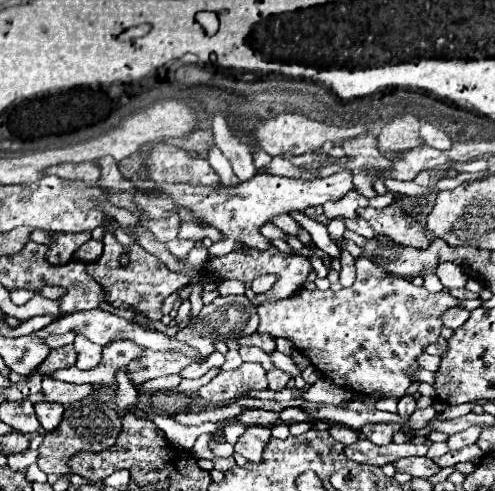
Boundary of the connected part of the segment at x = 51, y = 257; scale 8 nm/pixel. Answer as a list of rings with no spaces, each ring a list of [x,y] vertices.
[[[84,231],[84,233],[58,233],[56,235],[56,243],[50,245],[48,253],[46,253],[46,259],[50,263],[56,263],[56,265],[64,265],[68,263],[74,253],[90,239],[90,231]]]

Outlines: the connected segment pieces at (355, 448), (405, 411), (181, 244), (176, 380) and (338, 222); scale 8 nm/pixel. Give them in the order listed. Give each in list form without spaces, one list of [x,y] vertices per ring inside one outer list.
[[[358,439],[352,445],[344,447],[344,457],[356,463],[368,463],[368,465],[386,465],[392,463],[392,459],[408,457],[408,455],[426,455],[428,445],[396,445],[388,443],[384,447],[378,447],[374,443],[368,443],[368,439]]]
[[[404,395],[400,401],[398,401],[398,413],[402,417],[408,417],[412,415],[416,409],[416,397],[414,395]]]
[[[174,239],[174,241],[170,241],[170,243],[166,243],[168,245],[168,249],[176,255],[176,257],[186,257],[188,253],[190,253],[190,249],[194,247],[194,243],[192,241],[182,241],[182,239]]]
[[[172,374],[148,381],[137,387],[137,389],[139,393],[158,390],[168,391],[175,389],[180,384],[180,382],[181,377],[178,374]]]
[[[336,217],[336,219],[332,219],[330,223],[328,223],[328,233],[330,233],[330,237],[332,237],[332,241],[336,241],[336,239],[342,239],[342,233],[344,233],[344,219],[342,217]]]

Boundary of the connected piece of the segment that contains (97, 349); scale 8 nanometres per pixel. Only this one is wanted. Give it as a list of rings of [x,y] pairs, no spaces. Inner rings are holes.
[[[76,335],[74,339],[74,349],[78,353],[76,367],[78,369],[94,369],[100,363],[102,357],[102,347],[84,339],[84,335]]]

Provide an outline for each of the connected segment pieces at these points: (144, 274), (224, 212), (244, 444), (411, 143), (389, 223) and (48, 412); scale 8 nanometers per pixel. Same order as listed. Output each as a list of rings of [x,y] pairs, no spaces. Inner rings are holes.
[[[112,231],[104,233],[102,243],[104,243],[104,253],[98,261],[88,263],[88,275],[104,287],[104,291],[108,295],[108,301],[114,307],[130,307],[130,309],[136,309],[136,311],[148,315],[154,321],[160,321],[162,315],[164,315],[162,313],[164,299],[170,297],[174,293],[174,289],[180,289],[182,285],[190,283],[190,279],[170,271],[158,257],[144,251],[140,245],[120,245]],[[124,251],[130,253],[130,263],[128,265],[120,263],[120,255]]]
[[[340,171],[324,179],[288,179],[288,177],[278,177],[270,173],[256,173],[252,179],[238,183],[238,185],[190,185],[190,183],[164,183],[156,187],[156,195],[142,195],[136,193],[136,203],[144,209],[144,215],[160,219],[166,211],[176,209],[176,203],[196,211],[206,223],[218,227],[224,235],[224,239],[218,245],[212,245],[208,249],[210,257],[222,257],[234,251],[234,243],[246,243],[254,249],[268,249],[272,247],[270,239],[266,239],[260,229],[264,223],[270,219],[290,213],[290,211],[304,211],[312,205],[324,205],[326,201],[336,201],[344,197],[352,187],[352,173],[350,171]]]
[[[250,425],[250,427],[246,427],[244,435],[236,441],[234,453],[246,457],[252,463],[260,463],[262,451],[264,451],[264,445],[268,443],[268,439],[270,439],[270,427]]]
[[[400,115],[390,121],[378,135],[378,149],[380,151],[396,151],[404,153],[414,147],[424,145],[420,137],[420,121],[414,115]]]
[[[388,205],[386,209],[366,207],[360,209],[358,215],[366,219],[376,233],[386,235],[402,247],[426,249],[430,245],[430,237],[426,235],[424,227],[412,215],[404,213],[398,205]]]
[[[36,403],[34,409],[36,409],[40,425],[46,431],[52,431],[56,425],[60,425],[60,419],[64,413],[64,407],[60,403]]]

